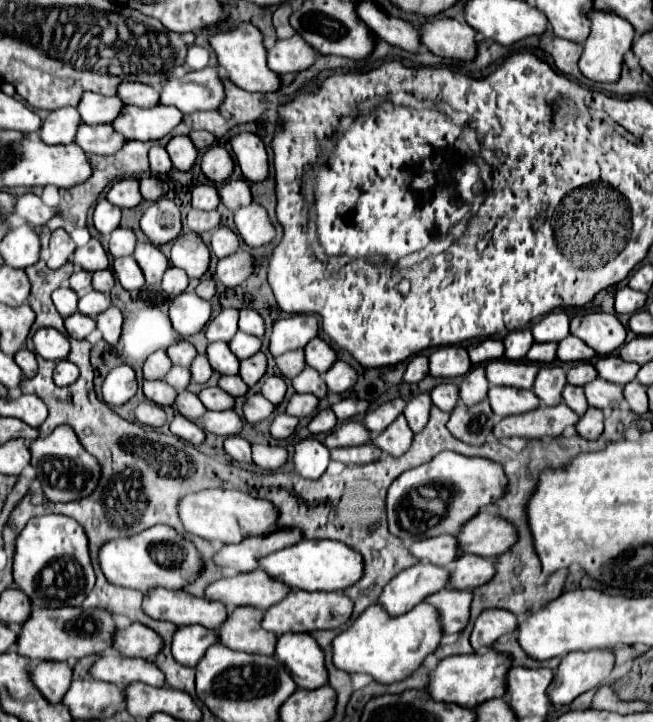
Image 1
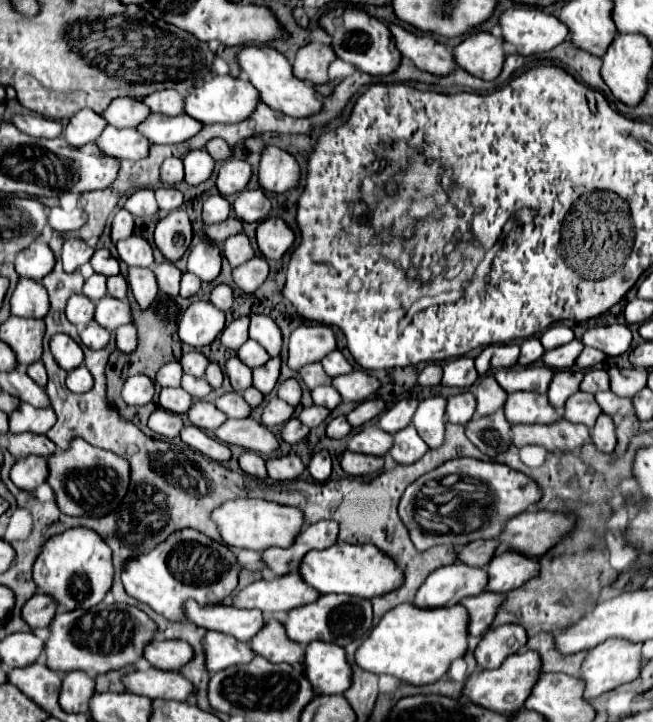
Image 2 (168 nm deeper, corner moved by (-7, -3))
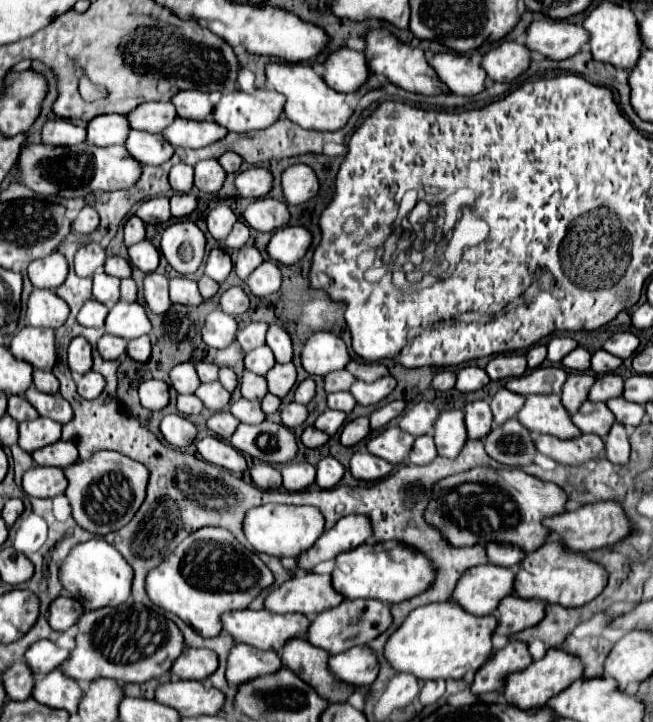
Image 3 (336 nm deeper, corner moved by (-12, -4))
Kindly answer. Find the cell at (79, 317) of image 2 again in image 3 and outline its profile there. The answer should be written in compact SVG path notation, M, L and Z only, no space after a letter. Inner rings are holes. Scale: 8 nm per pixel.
M88 300L78 314L78 322L88 328L104 328L104 320L108 316L108 308L98 300Z

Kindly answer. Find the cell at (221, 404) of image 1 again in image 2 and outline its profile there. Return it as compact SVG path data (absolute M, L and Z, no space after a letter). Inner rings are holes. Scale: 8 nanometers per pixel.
M225 393L223 397L219 397L215 401L215 407L219 411L223 411L227 417L231 419L243 419L243 417L249 417L251 413L251 407L243 401L243 397L239 393Z

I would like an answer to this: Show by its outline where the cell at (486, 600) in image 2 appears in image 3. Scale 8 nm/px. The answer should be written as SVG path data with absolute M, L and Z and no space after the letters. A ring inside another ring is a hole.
M506 596L496 610L496 614L498 614L496 634L514 636L514 634L522 632L524 628L534 626L544 618L544 610L546 610L546 602Z

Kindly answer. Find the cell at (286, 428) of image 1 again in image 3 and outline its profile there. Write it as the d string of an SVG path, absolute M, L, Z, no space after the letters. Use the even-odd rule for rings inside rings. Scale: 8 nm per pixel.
M308 426L300 436L302 444L308 446L308 448L320 448L320 446L324 446L328 442L328 438L330 438L328 434L324 434L324 432L320 432L318 428L312 428L312 426Z

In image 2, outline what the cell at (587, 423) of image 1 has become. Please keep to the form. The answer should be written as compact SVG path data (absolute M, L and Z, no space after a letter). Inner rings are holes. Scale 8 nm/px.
M601 413L597 417L597 423L595 427L589 431L591 433L591 441L595 443L595 447L603 453L611 453L615 449L615 425L613 425L613 419L605 413Z

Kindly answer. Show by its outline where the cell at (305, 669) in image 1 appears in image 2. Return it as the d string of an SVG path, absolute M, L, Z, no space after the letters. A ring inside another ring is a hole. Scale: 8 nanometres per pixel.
M313 641L305 647L305 673L315 695L343 693L351 685L351 667L343 647Z

